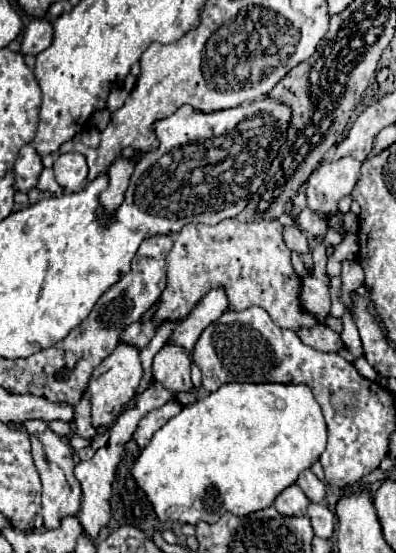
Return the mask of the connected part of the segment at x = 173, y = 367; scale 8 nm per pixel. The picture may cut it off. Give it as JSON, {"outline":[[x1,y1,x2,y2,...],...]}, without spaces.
{"outline":[[165,341,161,351,153,359,155,381,165,385,173,393,187,391,187,389,193,389,189,371,191,371,189,353,183,347,175,345,173,341]]}

